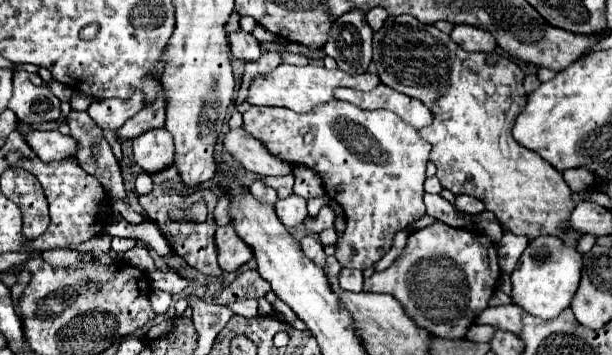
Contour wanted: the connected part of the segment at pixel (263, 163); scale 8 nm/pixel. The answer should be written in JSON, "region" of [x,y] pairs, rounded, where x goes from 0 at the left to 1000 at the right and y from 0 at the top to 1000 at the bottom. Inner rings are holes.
{"region":[[[397,361],[377,366],[368,383],[368,423],[381,423],[381,445],[407,485],[423,496],[466,496],[475,490],[479,468],[453,439],[446,439],[420,389],[413,389]]]}

